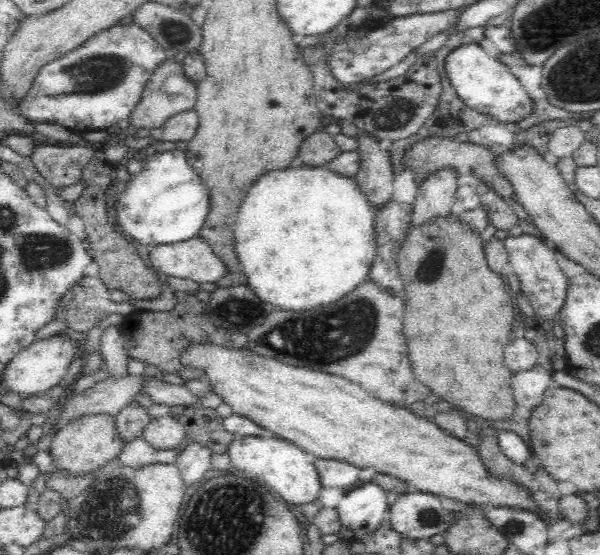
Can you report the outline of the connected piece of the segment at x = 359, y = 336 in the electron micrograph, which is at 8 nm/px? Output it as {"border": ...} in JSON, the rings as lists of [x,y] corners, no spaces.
{"border":[[[365,279],[341,301],[311,311],[285,311],[279,306],[274,306],[273,313],[268,315],[261,325],[256,325],[246,333],[248,340],[243,348],[259,357],[268,357],[287,365],[323,370],[344,377],[359,384],[371,397],[395,407],[409,409],[415,401],[423,401],[427,396],[431,396],[431,391],[421,381],[417,381],[412,370],[405,341],[407,338],[403,335],[403,301],[403,297],[391,291],[383,291],[381,285]]]}

